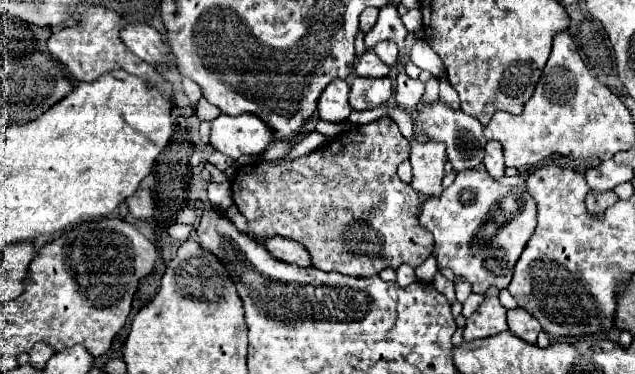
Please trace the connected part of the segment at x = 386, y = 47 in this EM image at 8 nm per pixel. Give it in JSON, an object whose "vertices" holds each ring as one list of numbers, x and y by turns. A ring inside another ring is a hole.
{"vertices":[[381,42,377,44,377,48,373,48,373,52,387,64,387,66,393,66,397,62,397,44,393,42]]}

